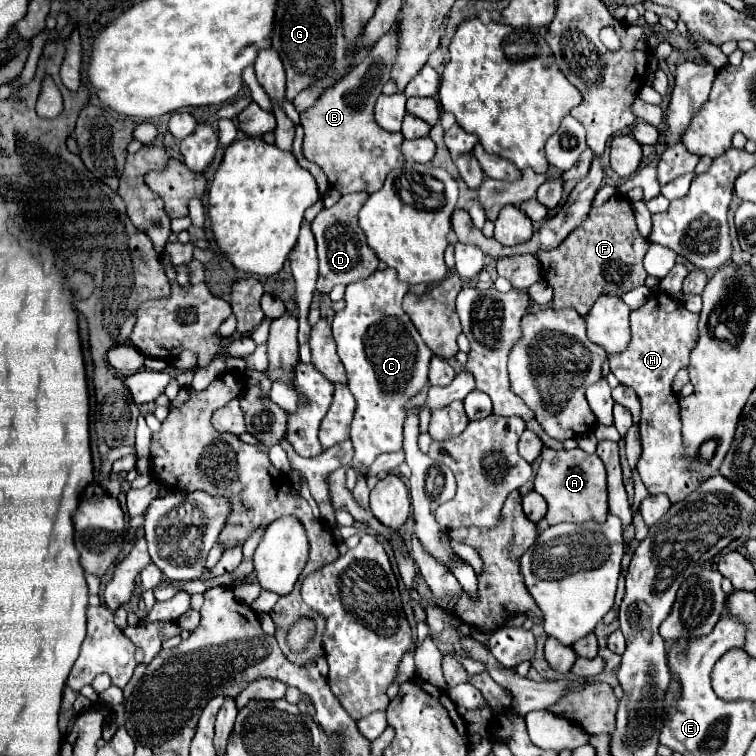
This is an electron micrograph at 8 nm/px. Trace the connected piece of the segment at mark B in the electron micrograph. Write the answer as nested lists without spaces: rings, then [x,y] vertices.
[[[398,31],[386,33],[368,51],[368,55],[352,67],[346,77],[342,77],[332,89],[328,89],[314,107],[300,115],[304,127],[302,153],[308,161],[316,163],[326,173],[330,187],[336,189],[340,195],[360,191],[374,193],[382,187],[388,171],[404,165],[404,157],[400,151],[400,145],[404,141],[402,133],[384,131],[374,121],[374,103],[382,93],[384,83],[390,79],[398,47]]]

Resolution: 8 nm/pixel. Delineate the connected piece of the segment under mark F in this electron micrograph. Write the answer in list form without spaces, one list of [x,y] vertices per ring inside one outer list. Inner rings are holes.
[[[612,197],[602,207],[592,207],[588,219],[570,231],[570,235],[550,251],[538,251],[534,257],[542,265],[544,281],[554,289],[552,309],[572,307],[586,317],[600,295],[624,295],[644,285],[646,271],[642,259],[650,243],[640,235],[634,211],[626,197]]]

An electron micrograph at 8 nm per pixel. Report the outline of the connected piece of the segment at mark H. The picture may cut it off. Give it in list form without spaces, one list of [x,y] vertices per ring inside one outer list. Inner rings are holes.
[[[656,291],[650,295],[646,305],[630,313],[632,339],[624,353],[608,357],[610,369],[616,375],[608,375],[610,387],[626,385],[632,387],[642,403],[640,409],[640,439],[642,439],[642,457],[636,471],[652,495],[664,493],[672,503],[686,499],[700,483],[702,475],[690,469],[690,459],[682,445],[682,421],[678,397],[672,393],[674,375],[688,367],[688,357],[698,339],[698,315],[690,313],[682,303],[676,303],[670,295]]]

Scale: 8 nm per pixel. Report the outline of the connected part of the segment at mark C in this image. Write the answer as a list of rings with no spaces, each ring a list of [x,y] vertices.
[[[392,269],[376,271],[368,279],[346,287],[344,293],[346,307],[338,311],[332,319],[332,333],[338,345],[338,357],[348,375],[348,389],[356,399],[356,413],[350,427],[350,437],[354,445],[352,469],[362,473],[364,477],[368,475],[368,467],[378,455],[398,451],[402,447],[402,427],[408,417],[406,403],[428,383],[428,365],[434,353],[426,347],[416,327],[402,311],[402,299],[408,293],[408,287],[410,287],[408,283],[398,281],[396,271]]]

